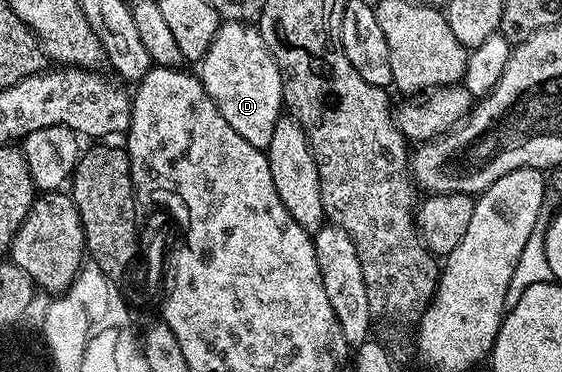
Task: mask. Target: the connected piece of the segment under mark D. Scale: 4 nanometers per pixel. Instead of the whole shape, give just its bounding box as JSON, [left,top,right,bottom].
[198,20,284,151]

